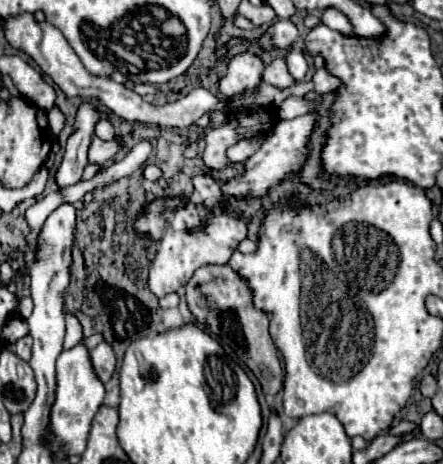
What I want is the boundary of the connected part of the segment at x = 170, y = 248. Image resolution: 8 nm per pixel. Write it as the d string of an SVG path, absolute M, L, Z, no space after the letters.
M188 201L184 207L178 207L174 213L174 219L170 221L162 237L158 255L150 265L148 283L152 293L156 297L164 297L184 287L198 267L208 263L218 263L218 265L228 263L232 251L238 247L242 239L246 239L246 235L248 235L248 229L244 221L232 219L230 215L216 215L204 203Z

